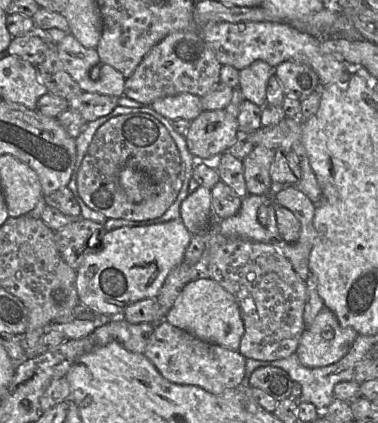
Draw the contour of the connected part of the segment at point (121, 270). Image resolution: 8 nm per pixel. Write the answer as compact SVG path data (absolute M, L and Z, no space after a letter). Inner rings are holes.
M181 218L107 231L99 246L87 252L77 270L80 303L114 316L124 315L125 309L134 302L156 298L168 274L184 261L191 235Z

